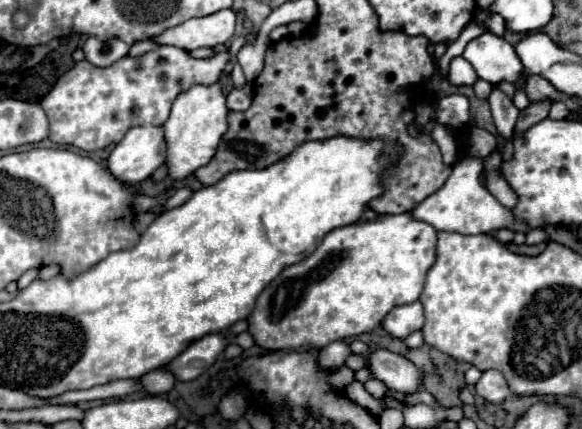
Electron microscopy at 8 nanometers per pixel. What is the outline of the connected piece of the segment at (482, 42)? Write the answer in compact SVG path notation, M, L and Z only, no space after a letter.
M483 33L481 37L469 41L463 57L475 67L479 79L489 81L491 85L507 81L521 87L521 79L525 79L523 63L517 57L515 47L493 33Z

